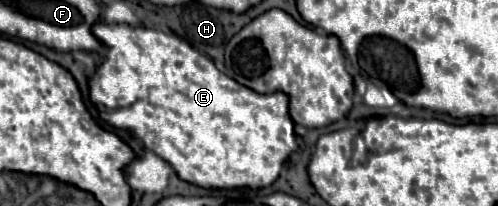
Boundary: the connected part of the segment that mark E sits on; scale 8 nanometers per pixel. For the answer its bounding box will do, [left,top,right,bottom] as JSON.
[89,22,299,190]

